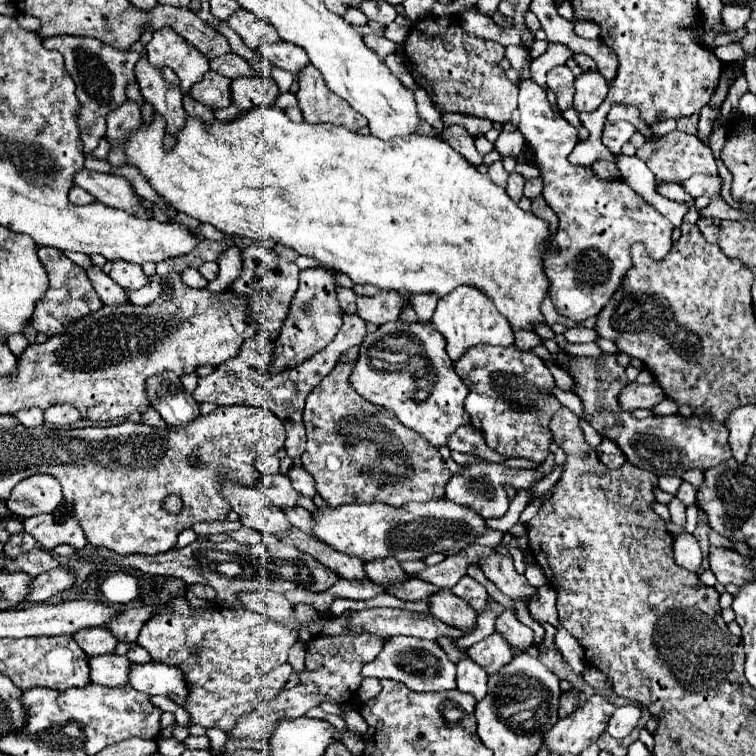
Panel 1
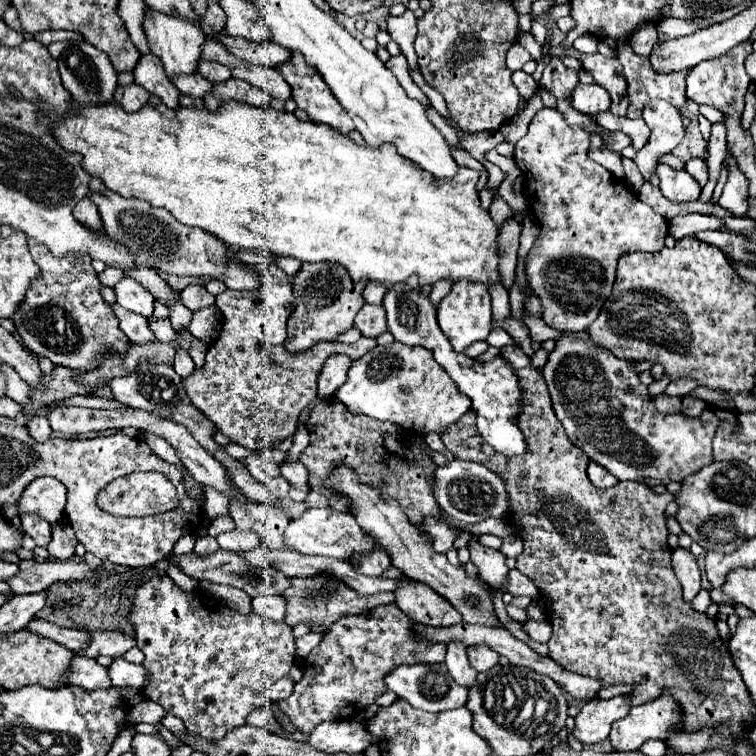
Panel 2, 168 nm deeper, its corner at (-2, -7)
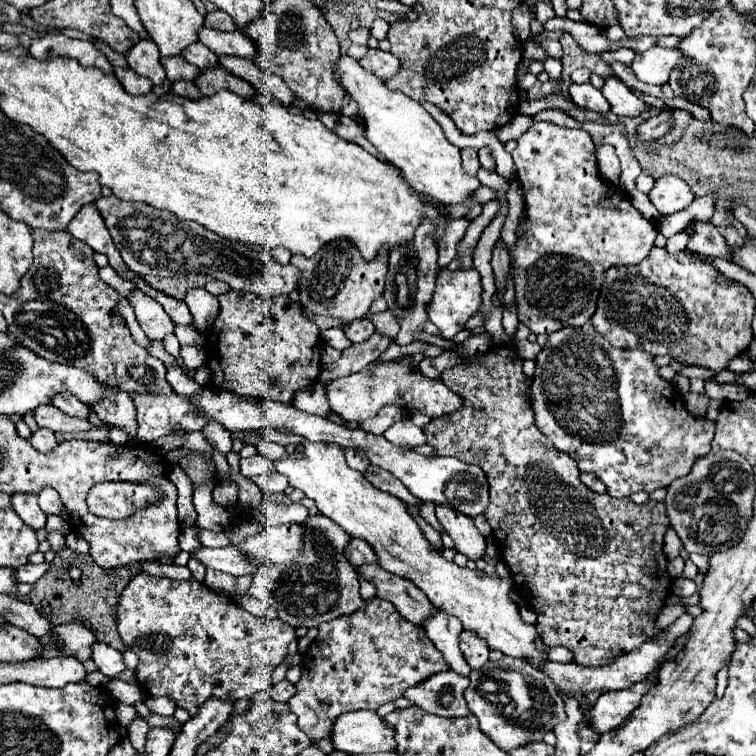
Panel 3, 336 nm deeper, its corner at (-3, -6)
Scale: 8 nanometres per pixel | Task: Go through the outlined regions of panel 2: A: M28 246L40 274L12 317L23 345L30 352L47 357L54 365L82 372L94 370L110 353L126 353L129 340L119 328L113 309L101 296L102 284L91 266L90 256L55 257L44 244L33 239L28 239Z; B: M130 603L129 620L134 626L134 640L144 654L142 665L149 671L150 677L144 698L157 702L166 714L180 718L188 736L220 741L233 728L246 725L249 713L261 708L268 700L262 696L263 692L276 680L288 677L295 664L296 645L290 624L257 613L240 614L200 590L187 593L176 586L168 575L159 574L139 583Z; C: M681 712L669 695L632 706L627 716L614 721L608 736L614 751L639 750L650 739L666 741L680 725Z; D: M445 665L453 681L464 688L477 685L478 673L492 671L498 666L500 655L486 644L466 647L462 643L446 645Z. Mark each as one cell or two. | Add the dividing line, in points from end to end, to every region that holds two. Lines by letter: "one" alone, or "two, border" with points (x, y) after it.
A: one
B: one
C: one
D: two, border (466, 647), (465, 651), (468, 662), (477, 673)

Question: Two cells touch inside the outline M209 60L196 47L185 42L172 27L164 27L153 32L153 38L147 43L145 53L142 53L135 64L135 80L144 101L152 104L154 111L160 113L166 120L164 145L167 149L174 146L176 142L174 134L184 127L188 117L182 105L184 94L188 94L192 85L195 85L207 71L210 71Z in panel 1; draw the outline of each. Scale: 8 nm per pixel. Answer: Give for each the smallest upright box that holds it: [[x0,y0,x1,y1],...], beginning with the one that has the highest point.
[[146,27,210,94],[134,53,188,149]]

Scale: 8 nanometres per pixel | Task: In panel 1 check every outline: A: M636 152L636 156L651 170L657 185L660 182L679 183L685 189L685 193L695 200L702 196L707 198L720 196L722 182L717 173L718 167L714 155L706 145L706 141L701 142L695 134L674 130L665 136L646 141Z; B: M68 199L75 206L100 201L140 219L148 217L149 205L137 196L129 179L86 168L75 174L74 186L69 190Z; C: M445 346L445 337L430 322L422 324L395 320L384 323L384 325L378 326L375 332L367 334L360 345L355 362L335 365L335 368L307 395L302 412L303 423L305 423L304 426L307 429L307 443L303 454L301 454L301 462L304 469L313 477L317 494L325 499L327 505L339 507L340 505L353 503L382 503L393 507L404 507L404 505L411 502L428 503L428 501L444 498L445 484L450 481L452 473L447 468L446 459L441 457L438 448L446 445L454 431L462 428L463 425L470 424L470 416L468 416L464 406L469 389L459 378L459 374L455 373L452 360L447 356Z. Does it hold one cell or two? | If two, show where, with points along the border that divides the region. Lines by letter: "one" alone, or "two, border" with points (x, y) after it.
A: two, border (717, 176), (695, 173), (681, 184)
B: two, border (74, 185), (77, 184), (86, 190), (96, 200)
C: two, border (354, 362), (349, 383), (369, 402), (390, 410), (403, 424), (437, 448)

